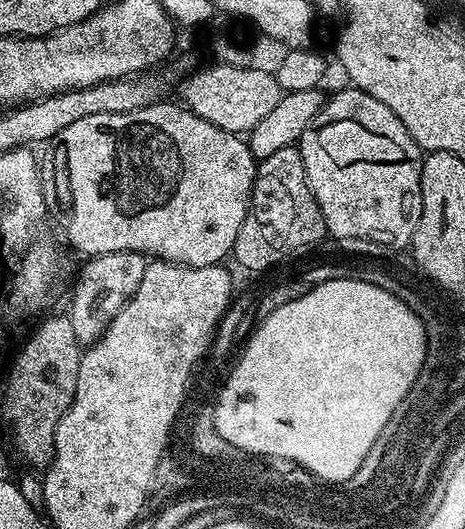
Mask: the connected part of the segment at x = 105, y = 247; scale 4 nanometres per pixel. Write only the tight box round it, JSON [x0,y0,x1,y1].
[59,101,257,267]

